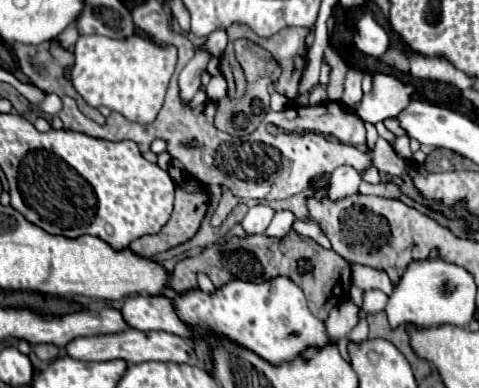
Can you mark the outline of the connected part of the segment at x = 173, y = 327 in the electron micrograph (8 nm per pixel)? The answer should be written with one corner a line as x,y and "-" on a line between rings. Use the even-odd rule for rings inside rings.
129,297
121,307
121,315
131,329
167,331
179,337
189,337
189,329
177,321
173,303
167,297

